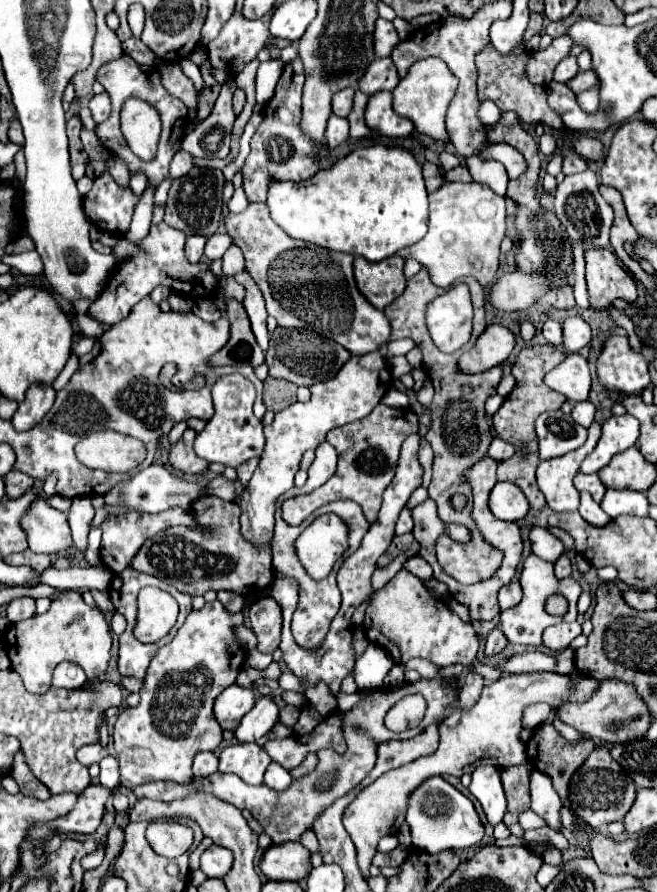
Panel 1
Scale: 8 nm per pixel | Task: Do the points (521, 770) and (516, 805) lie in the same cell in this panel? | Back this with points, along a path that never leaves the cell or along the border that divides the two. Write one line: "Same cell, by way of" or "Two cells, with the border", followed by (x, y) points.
Same cell, by way of (520, 788)

